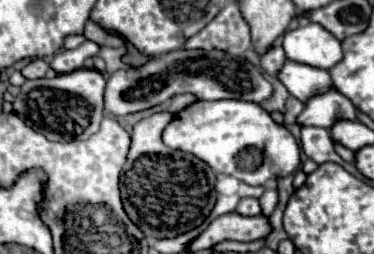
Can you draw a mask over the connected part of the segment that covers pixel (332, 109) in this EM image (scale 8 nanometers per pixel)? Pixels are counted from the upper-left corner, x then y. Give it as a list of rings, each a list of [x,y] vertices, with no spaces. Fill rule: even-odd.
[[[329,91],[325,97],[313,97],[313,101],[307,101],[305,109],[297,117],[297,123],[307,127],[331,127],[337,119],[357,119],[353,103],[341,95],[339,91]]]

